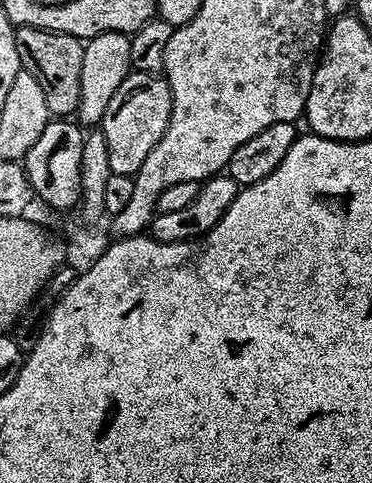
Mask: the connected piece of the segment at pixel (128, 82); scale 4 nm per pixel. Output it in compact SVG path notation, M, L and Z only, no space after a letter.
M129 70L122 85L118 85L110 105L106 105L106 113L98 124L106 137L106 153L110 153L112 174L136 176L146 157L150 157L150 149L162 141L171 112L172 94L163 74Z

